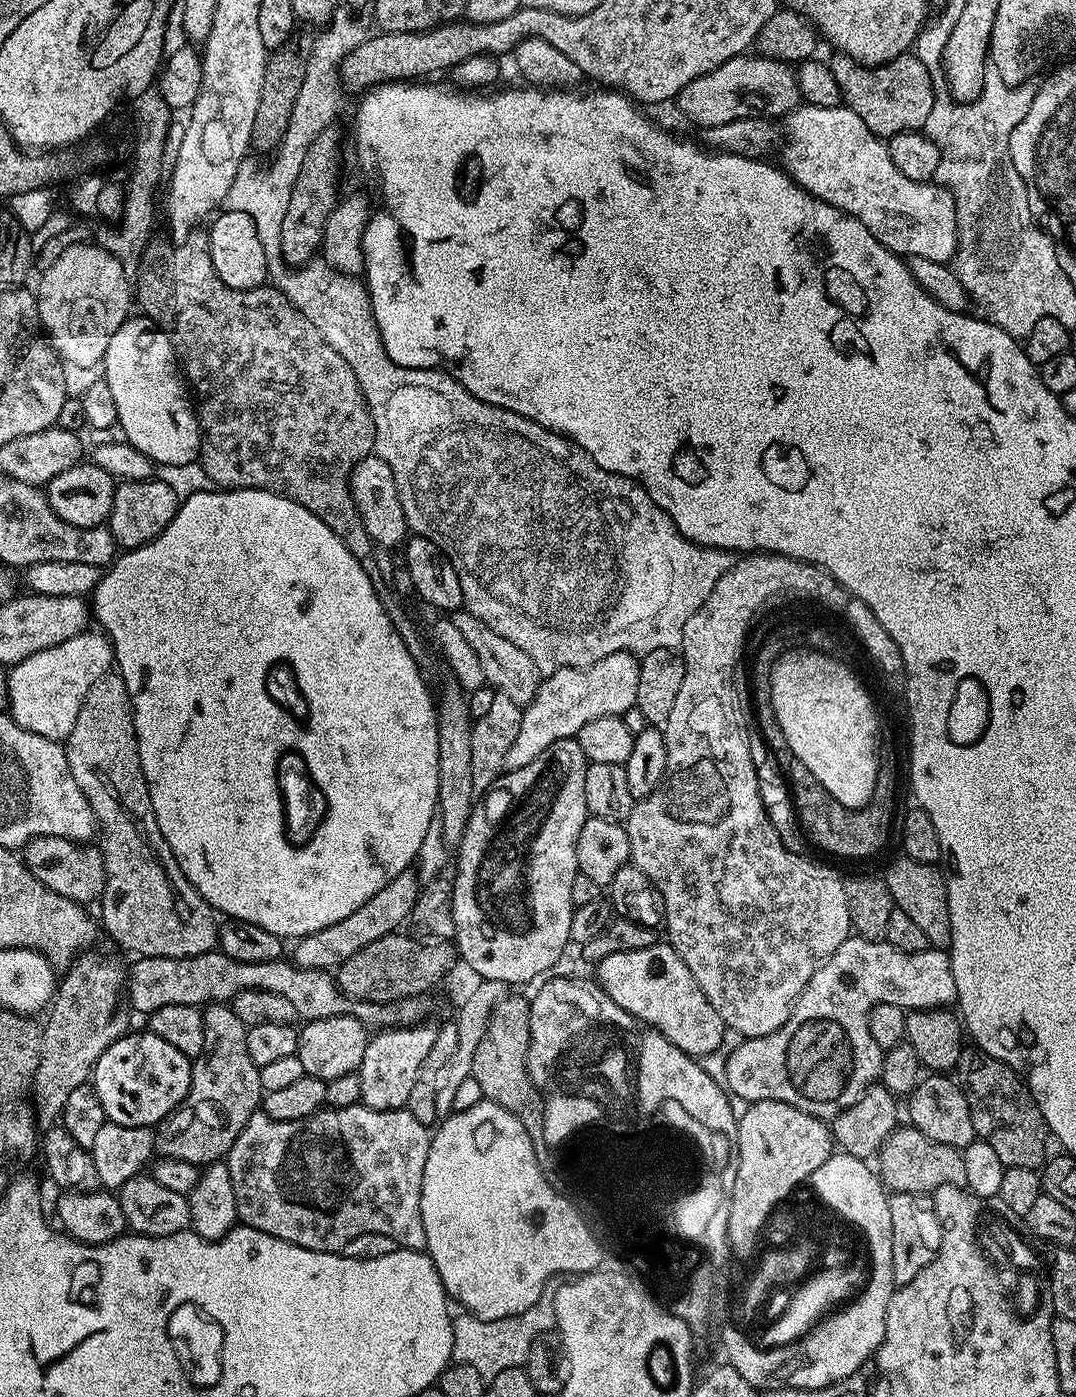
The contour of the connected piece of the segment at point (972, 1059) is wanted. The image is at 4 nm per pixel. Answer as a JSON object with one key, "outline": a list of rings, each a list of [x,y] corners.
{"outline":[[[972,1046],[965,1047],[960,1053],[954,1072],[966,1094],[970,1122],[974,1122],[977,1137],[998,1153],[1005,1168],[1039,1169],[1045,1161],[1045,1143],[1050,1133],[1042,1118],[1042,1110],[1038,1110],[1021,1076],[1009,1064],[1003,1064]]]}

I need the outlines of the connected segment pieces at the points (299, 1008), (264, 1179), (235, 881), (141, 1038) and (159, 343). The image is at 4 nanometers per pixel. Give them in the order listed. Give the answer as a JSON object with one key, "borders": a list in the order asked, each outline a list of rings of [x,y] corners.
{"borders":[[[[213,950],[186,958],[140,956],[137,961],[126,976],[126,996],[130,1004],[132,999],[133,1006],[143,1014],[162,1010],[162,1006],[207,1006],[213,1002],[231,1002],[246,990],[266,990],[270,994],[282,994],[282,998],[294,1002],[296,1015],[304,1022],[351,1013],[365,1026],[392,1026],[397,1023],[395,1003],[371,1004],[365,1000],[353,1003],[340,991],[331,971],[297,968],[284,958],[270,962],[238,962],[222,951]]],[[[363,1102],[345,1108],[329,1108],[315,1112],[310,1118],[302,1118],[294,1122],[278,1122],[263,1110],[258,1110],[242,1126],[242,1134],[228,1151],[226,1163],[230,1170],[230,1178],[234,1182],[234,1198],[236,1199],[236,1214],[240,1224],[249,1224],[252,1228],[262,1230],[266,1234],[274,1234],[274,1238],[282,1238],[286,1242],[294,1242],[306,1250],[315,1252],[340,1252],[350,1238],[358,1238],[358,1234],[386,1234],[386,1238],[394,1238],[396,1245],[402,1248],[412,1248],[415,1252],[425,1251],[426,1226],[422,1226],[420,1213],[420,1195],[422,1194],[422,1174],[426,1170],[426,1154],[430,1150],[429,1125],[418,1122],[414,1114],[404,1108],[391,1108],[390,1110],[376,1110],[368,1108]]],[[[233,488],[231,490],[211,490],[212,492],[192,492],[188,497],[179,501],[174,518],[158,538],[140,548],[127,549],[123,554],[117,555],[110,567],[101,575],[96,588],[90,593],[90,612],[101,624],[103,635],[107,636],[112,644],[115,671],[120,673],[126,682],[128,696],[132,700],[132,721],[136,727],[136,745],[140,755],[142,774],[146,778],[148,793],[154,806],[154,814],[158,818],[158,826],[162,830],[162,838],[170,846],[182,874],[188,876],[189,882],[198,890],[198,894],[212,905],[217,913],[225,912],[225,917],[241,920],[242,922],[254,922],[254,926],[262,926],[262,930],[270,930],[270,934],[281,938],[299,938],[309,936],[315,932],[321,932],[326,926],[334,926],[334,922],[342,922],[342,918],[350,918],[354,910],[358,910],[378,890],[382,890],[394,877],[413,867],[414,861],[420,853],[426,830],[432,816],[437,815],[438,801],[438,730],[436,729],[437,707],[434,698],[428,693],[424,685],[424,676],[421,665],[410,654],[406,642],[394,630],[394,622],[386,614],[366,570],[346,550],[342,538],[326,526],[306,506],[294,502],[285,496],[279,496],[273,492],[263,492],[257,488]]],[[[132,1030],[122,1039],[115,1040],[102,1054],[102,1058],[98,1058],[96,1067],[92,1070],[90,1083],[98,1094],[98,1102],[102,1102],[105,1117],[114,1124],[143,1128],[159,1125],[188,1099],[192,1060],[180,1050],[174,1050],[174,1046],[166,1042],[166,1038],[158,1038],[158,1034],[150,1030],[143,1031]]],[[[136,314],[118,326],[110,346],[106,346],[103,368],[103,379],[108,381],[118,405],[118,428],[124,431],[127,443],[157,465],[188,464],[197,459],[202,435],[198,412],[190,399],[174,346],[154,321]]]]}

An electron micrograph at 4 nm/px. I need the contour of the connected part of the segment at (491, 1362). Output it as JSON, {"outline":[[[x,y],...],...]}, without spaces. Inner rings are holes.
{"outline":[[[551,1295],[541,1296],[530,1310],[501,1320],[479,1320],[471,1314],[460,1314],[452,1321],[452,1360],[457,1364],[474,1366],[485,1377],[492,1379],[502,1370],[527,1365],[528,1355],[535,1340],[554,1328],[556,1302]]]}

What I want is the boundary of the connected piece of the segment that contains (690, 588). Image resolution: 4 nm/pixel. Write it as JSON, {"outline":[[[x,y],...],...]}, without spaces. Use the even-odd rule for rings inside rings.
{"outline":[[[320,258],[289,272],[292,273],[289,274],[288,281],[282,284],[284,295],[296,305],[303,316],[310,318],[310,322],[318,326],[322,338],[326,338],[326,342],[330,342],[330,346],[334,346],[334,350],[338,350],[338,354],[346,358],[346,366],[354,370],[354,378],[358,378],[358,386],[368,404],[376,430],[375,455],[382,457],[386,466],[390,466],[390,474],[394,474],[398,498],[402,498],[402,510],[406,514],[409,529],[415,535],[425,536],[448,555],[460,579],[464,608],[467,611],[474,613],[486,626],[490,626],[494,634],[502,634],[506,642],[514,642],[518,650],[526,650],[526,654],[530,654],[530,658],[534,658],[534,662],[544,670],[588,668],[588,660],[596,663],[612,655],[612,648],[616,648],[616,644],[628,644],[628,636],[624,636],[624,620],[620,620],[620,628],[616,628],[616,636],[620,636],[620,640],[616,640],[612,632],[608,632],[608,636],[600,632],[600,640],[596,640],[596,636],[592,636],[592,624],[596,624],[596,616],[628,616],[628,620],[644,620],[644,616],[668,616],[668,624],[672,624],[672,640],[682,638],[690,614],[700,609],[702,602],[708,597],[708,591],[726,570],[725,557],[720,549],[701,548],[699,544],[691,544],[672,525],[671,518],[653,504],[648,491],[640,487],[637,481],[630,480],[627,476],[619,476],[617,472],[602,470],[588,453],[577,448],[564,436],[538,426],[538,422],[522,414],[514,414],[505,408],[495,408],[492,404],[474,398],[474,394],[470,394],[453,376],[439,368],[398,367],[382,346],[382,338],[372,316],[372,305],[368,303],[365,285],[355,275],[334,274],[333,269]],[[592,640],[596,640],[596,648],[600,648],[600,652],[592,652],[592,656],[588,656]]]}

